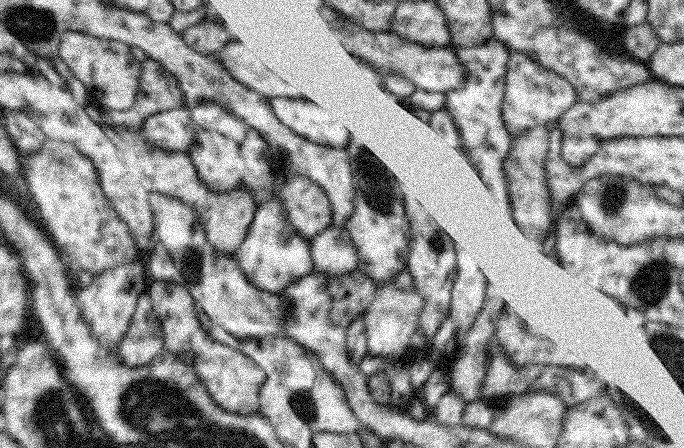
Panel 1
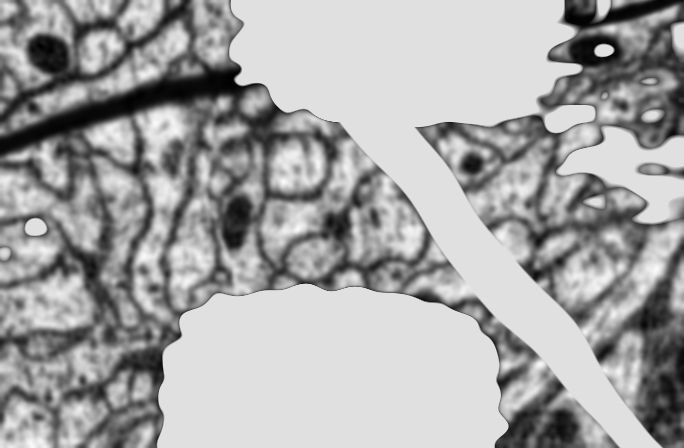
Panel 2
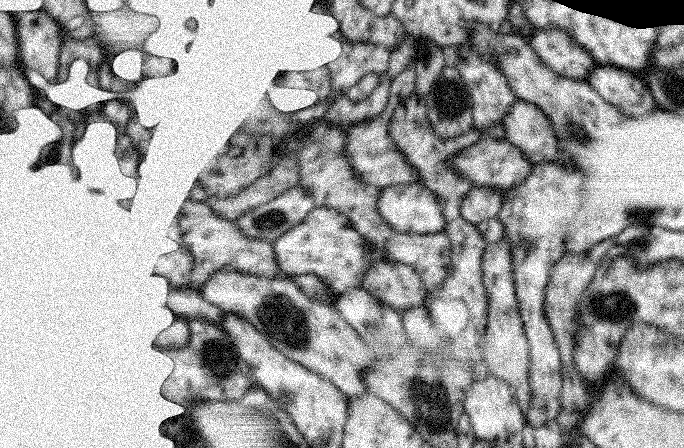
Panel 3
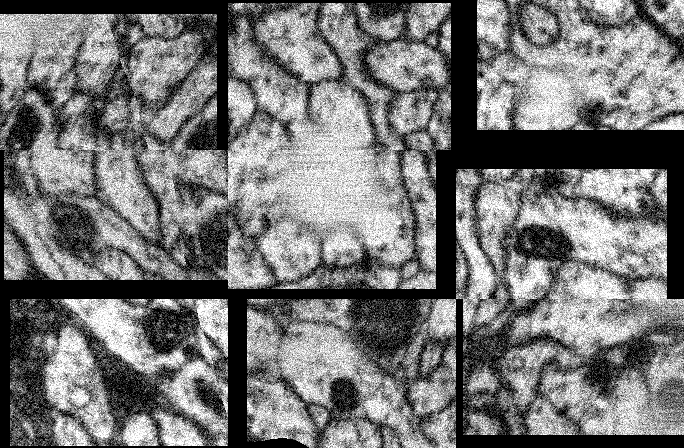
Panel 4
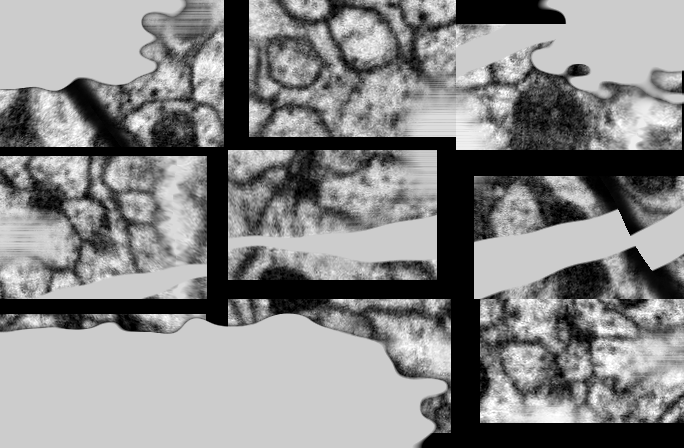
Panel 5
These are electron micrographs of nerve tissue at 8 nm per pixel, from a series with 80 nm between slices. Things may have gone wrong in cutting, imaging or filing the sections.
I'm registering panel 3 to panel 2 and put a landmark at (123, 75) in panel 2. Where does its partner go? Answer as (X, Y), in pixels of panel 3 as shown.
(603, 112)

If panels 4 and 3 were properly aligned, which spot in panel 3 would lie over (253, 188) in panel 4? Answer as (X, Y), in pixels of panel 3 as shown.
(326, 267)

